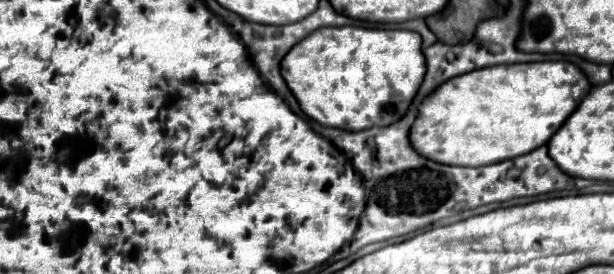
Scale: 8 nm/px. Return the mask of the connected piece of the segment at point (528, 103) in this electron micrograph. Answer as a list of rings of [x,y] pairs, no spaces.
[[[567,60],[503,64],[443,82],[419,106],[411,144],[425,158],[451,166],[487,166],[547,144],[591,90],[585,72]]]

